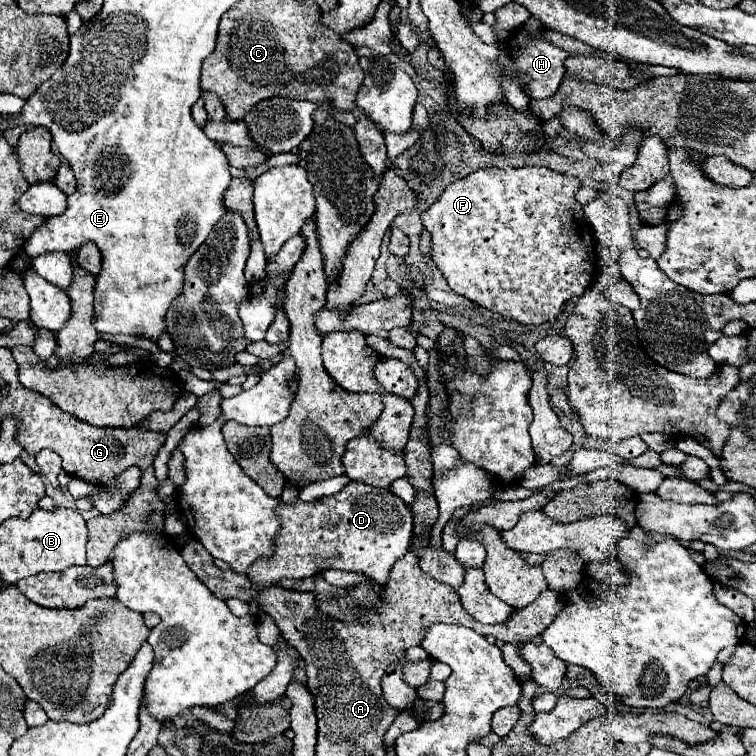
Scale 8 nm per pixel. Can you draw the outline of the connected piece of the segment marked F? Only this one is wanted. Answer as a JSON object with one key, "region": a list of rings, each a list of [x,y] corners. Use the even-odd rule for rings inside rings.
{"region":[[[531,166],[485,168],[447,186],[439,200],[421,214],[421,220],[431,232],[431,258],[451,290],[523,324],[555,320],[563,304],[579,298],[595,278],[595,238],[583,216],[583,206],[575,202],[579,186],[577,178]]]}

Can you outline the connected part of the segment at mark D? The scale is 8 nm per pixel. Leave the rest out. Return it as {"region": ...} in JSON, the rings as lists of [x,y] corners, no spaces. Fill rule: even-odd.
{"region":[[[349,482],[341,492],[331,494],[329,498],[319,498],[319,502],[303,502],[297,498],[295,504],[287,504],[281,500],[275,514],[281,526],[275,536],[275,550],[271,556],[257,558],[247,574],[255,586],[273,586],[281,578],[309,578],[327,568],[359,572],[385,586],[393,564],[407,554],[413,536],[413,514],[407,504],[391,494],[391,490],[375,488],[363,482]]]}

